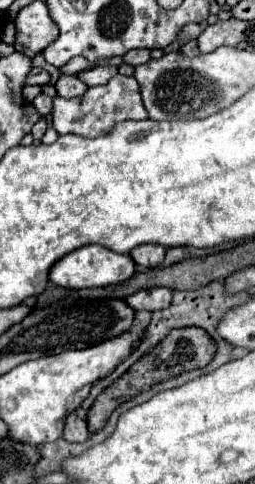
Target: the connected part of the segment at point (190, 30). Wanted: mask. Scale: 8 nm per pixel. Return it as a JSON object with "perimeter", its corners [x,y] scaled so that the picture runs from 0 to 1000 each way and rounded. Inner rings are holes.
{"perimeter":[[[737,48],[737,52],[722,52],[722,60],[706,60],[706,64],[698,64],[690,85],[698,85],[706,93],[729,93],[737,85],[776,81],[776,76],[792,72],[792,64],[800,64],[800,56],[792,56],[792,52],[776,52],[776,48]]]}

